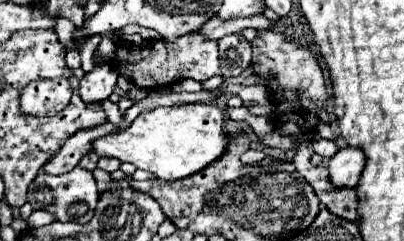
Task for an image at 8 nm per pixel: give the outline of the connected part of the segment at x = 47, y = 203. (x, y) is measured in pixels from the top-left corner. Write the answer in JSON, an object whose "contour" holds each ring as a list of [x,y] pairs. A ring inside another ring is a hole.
{"contour":[[[75,167],[73,171],[63,175],[39,173],[37,179],[29,185],[29,195],[27,195],[27,201],[33,205],[33,209],[45,209],[57,221],[75,221],[75,223],[87,223],[93,219],[97,199],[99,199],[99,191],[93,173],[81,167]]]}

